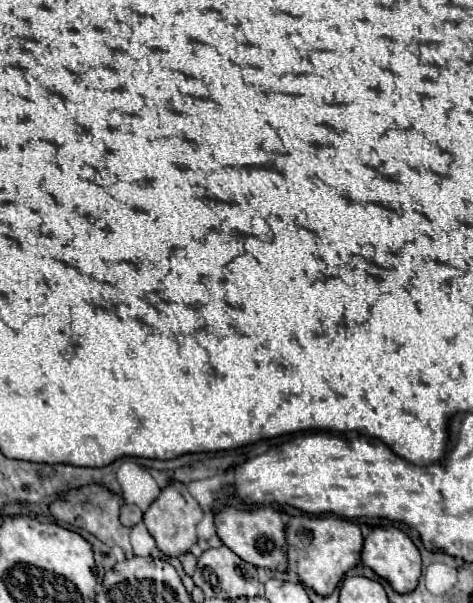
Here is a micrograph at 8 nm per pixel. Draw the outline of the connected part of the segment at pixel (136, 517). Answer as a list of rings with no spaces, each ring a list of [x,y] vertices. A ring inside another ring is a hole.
[[[124,505],[120,511],[120,521],[124,527],[134,527],[136,523],[142,521],[142,511],[136,505]]]

